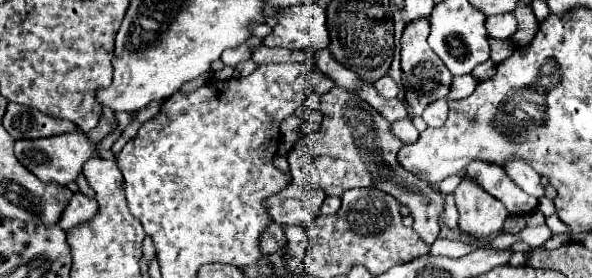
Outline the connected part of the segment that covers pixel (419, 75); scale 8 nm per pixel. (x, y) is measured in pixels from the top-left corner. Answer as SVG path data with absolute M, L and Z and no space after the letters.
M417 19L413 23L407 23L401 37L401 69L403 69L405 101L409 103L413 115L421 115L429 103L443 99L449 93L451 81L453 81L453 75L449 73L449 69L429 49L427 35L429 35L429 19Z

